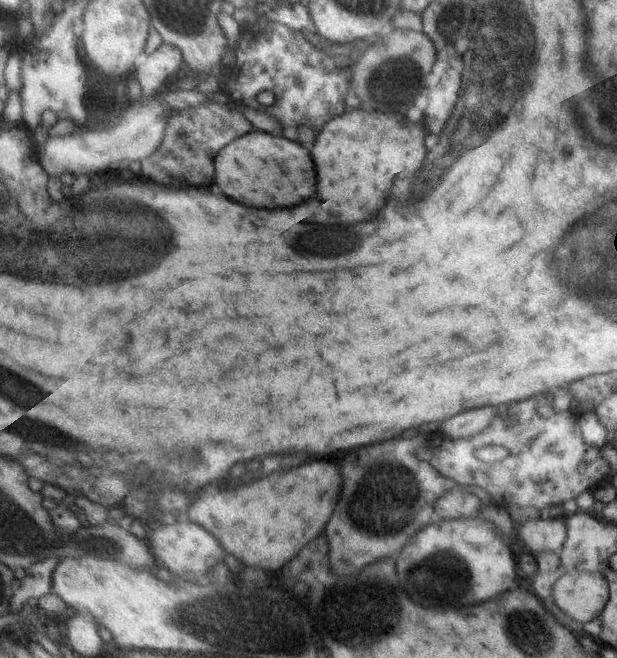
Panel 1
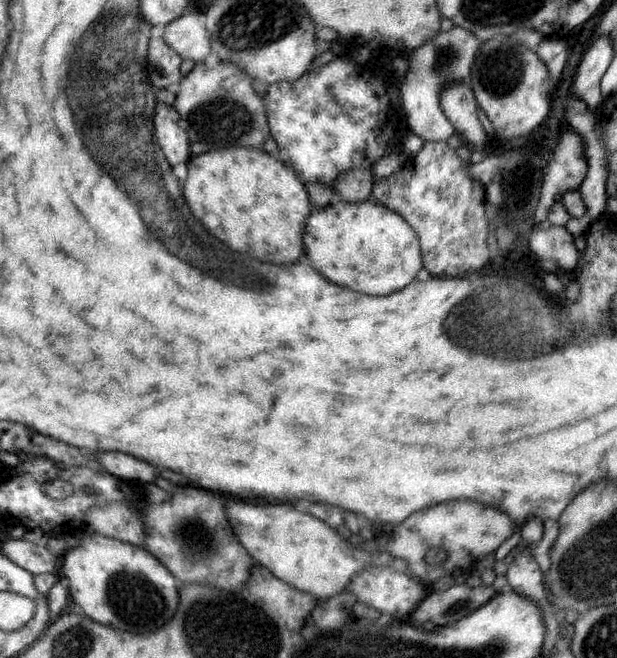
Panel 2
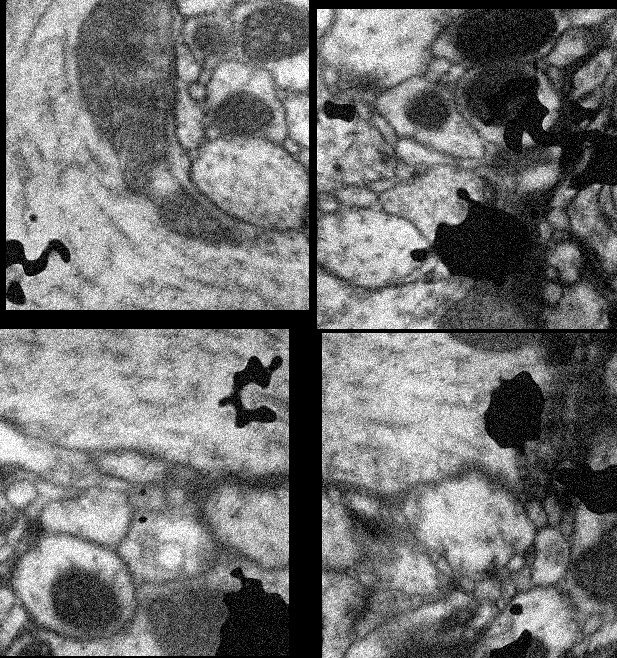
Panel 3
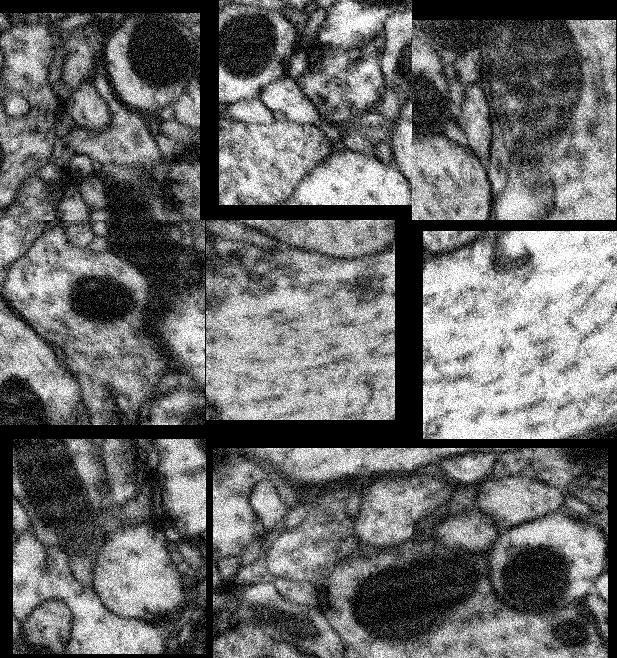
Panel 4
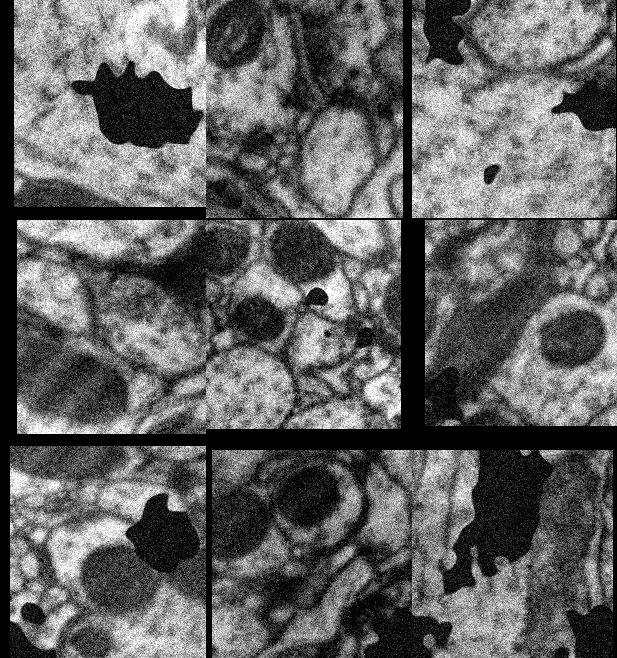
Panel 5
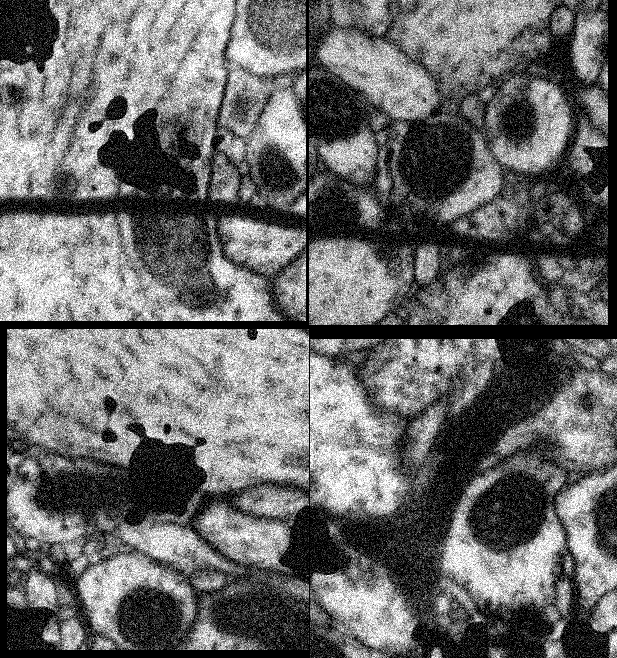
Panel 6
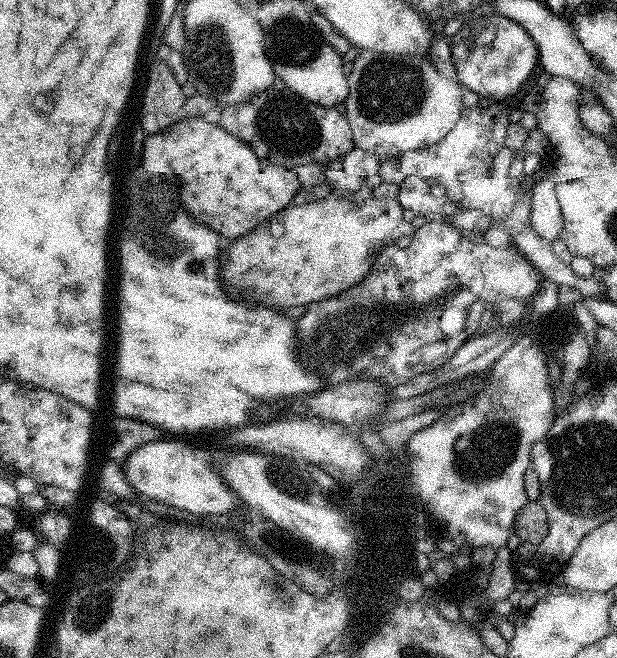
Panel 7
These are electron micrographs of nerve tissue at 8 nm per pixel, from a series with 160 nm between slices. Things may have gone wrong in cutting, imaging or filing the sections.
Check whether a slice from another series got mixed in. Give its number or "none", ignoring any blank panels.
none

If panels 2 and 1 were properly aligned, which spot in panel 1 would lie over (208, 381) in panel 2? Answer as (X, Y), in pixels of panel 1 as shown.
(371, 340)

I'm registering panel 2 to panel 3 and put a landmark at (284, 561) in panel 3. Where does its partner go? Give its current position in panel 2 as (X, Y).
(289, 567)

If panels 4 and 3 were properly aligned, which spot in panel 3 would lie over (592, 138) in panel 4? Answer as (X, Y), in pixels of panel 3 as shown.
(77, 111)

